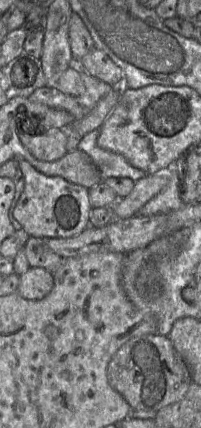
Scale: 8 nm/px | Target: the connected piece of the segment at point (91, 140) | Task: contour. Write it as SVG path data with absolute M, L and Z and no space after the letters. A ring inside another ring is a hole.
M100 129L84 135L79 143L79 150L87 154L98 167L102 180L110 177L130 178L134 182L147 174L134 166L117 153L100 148L97 144Z

